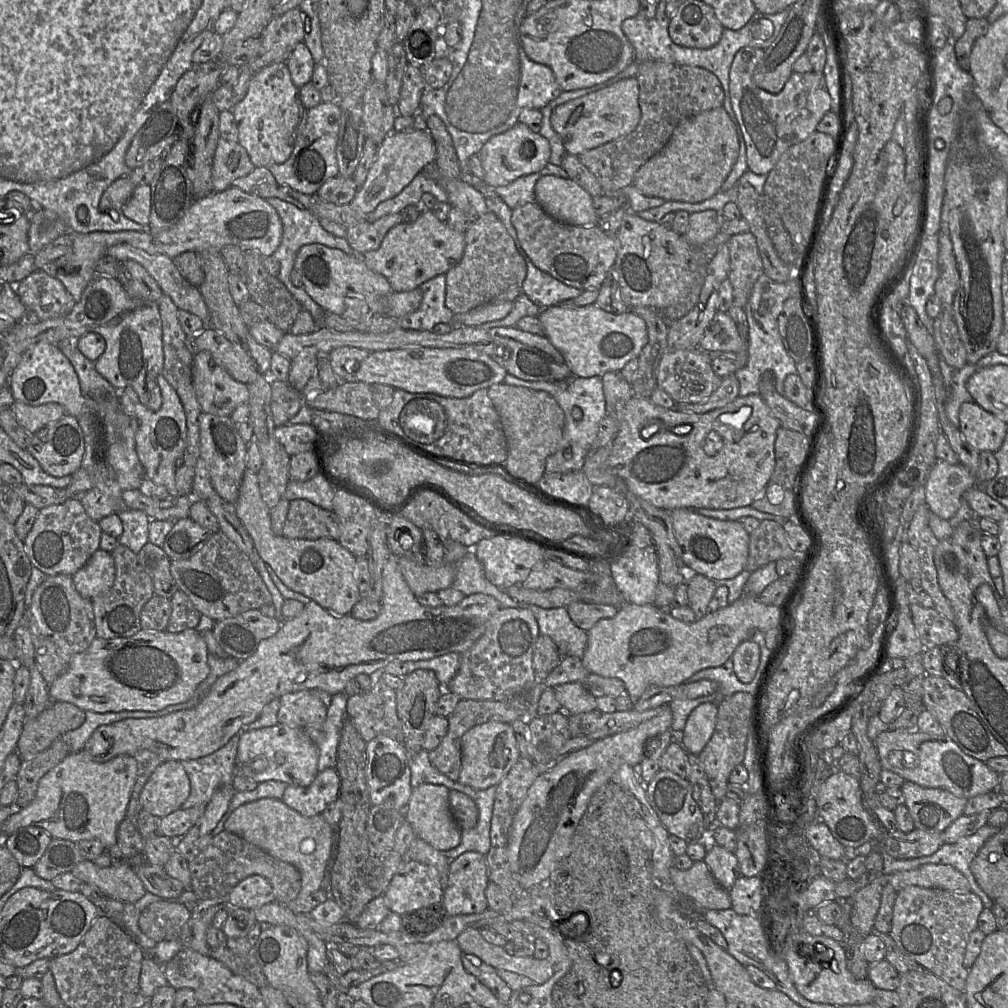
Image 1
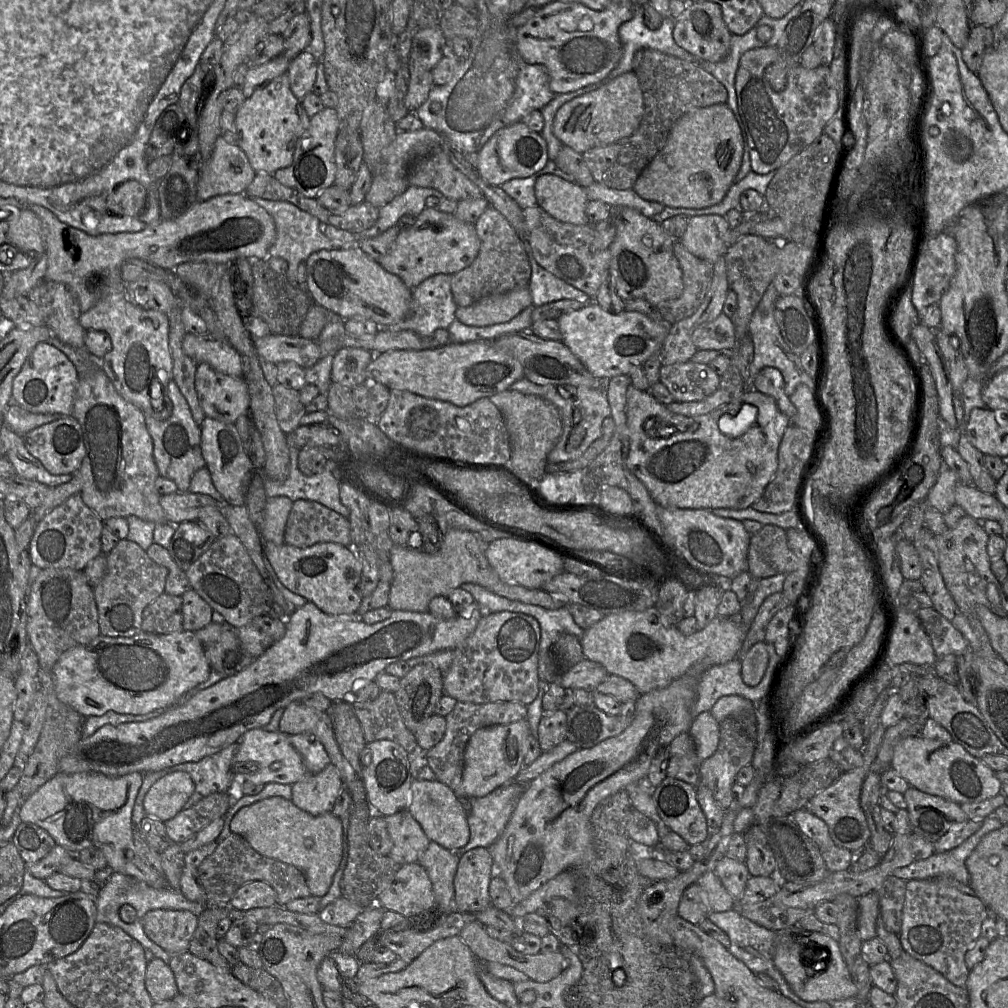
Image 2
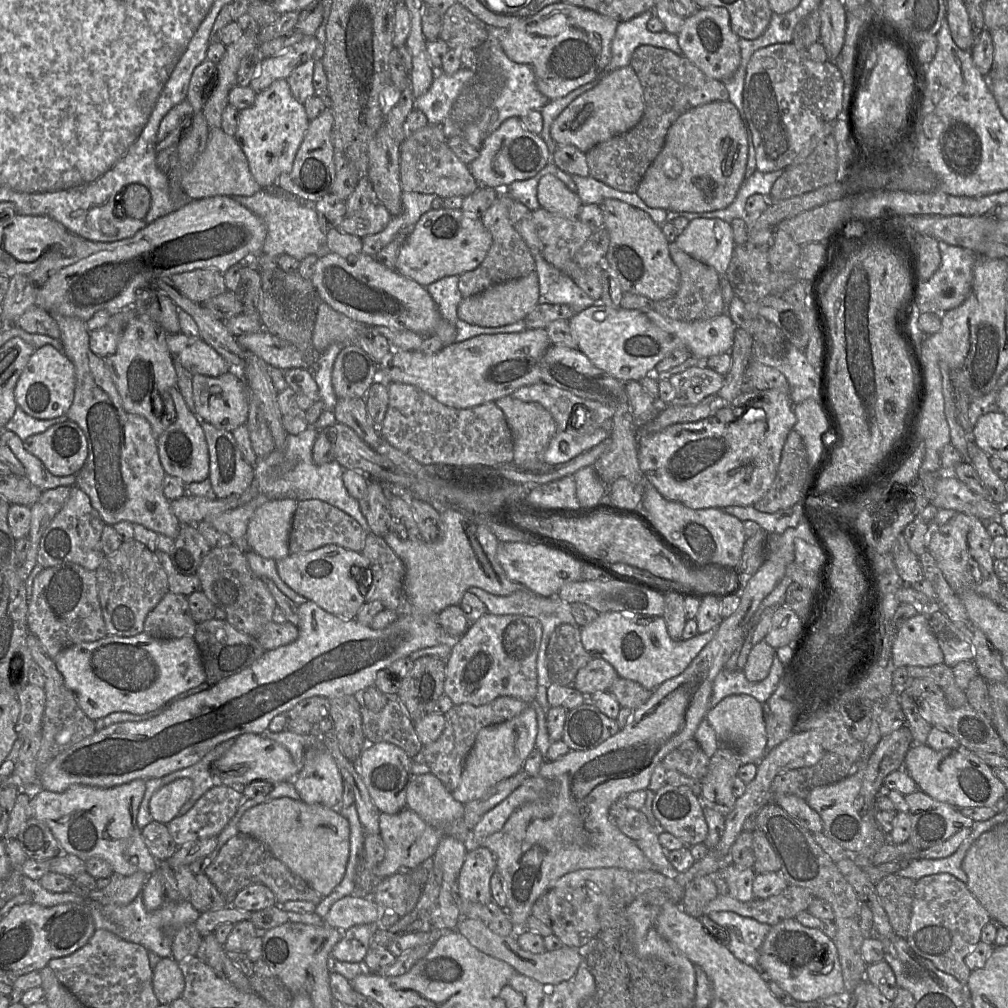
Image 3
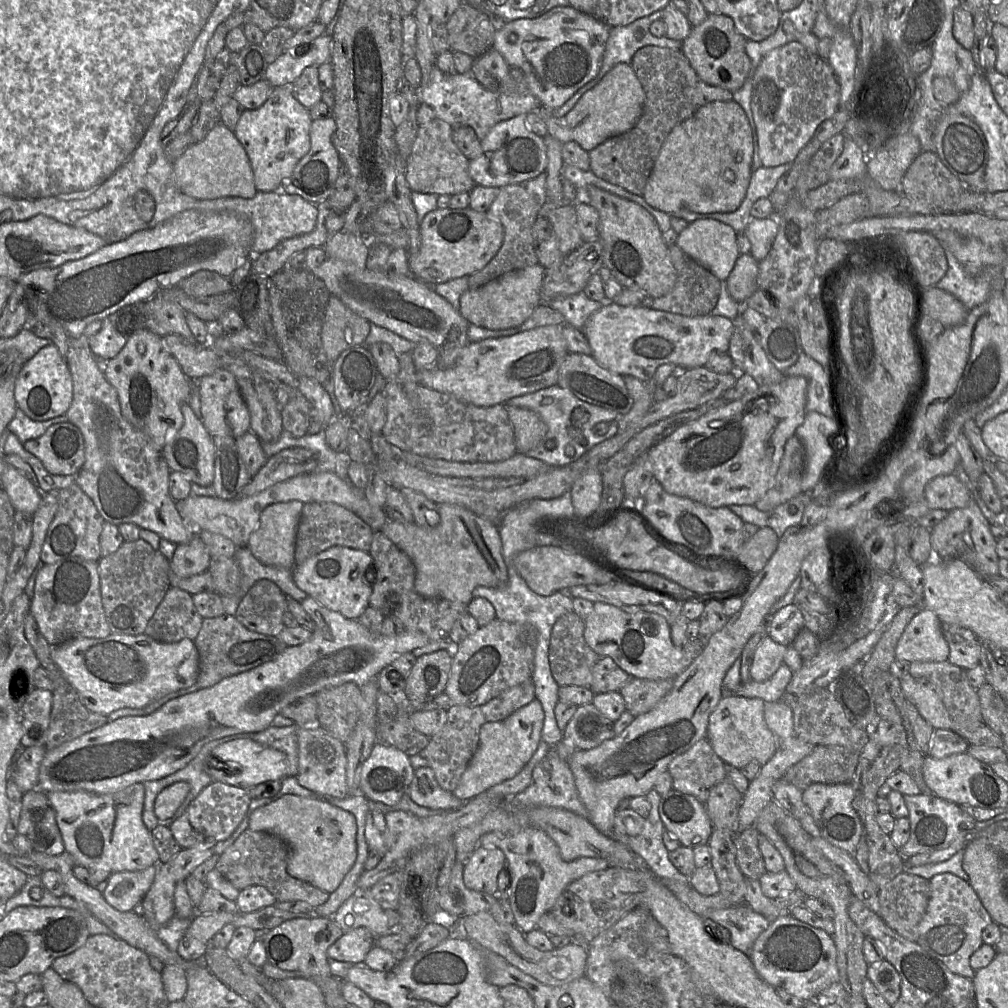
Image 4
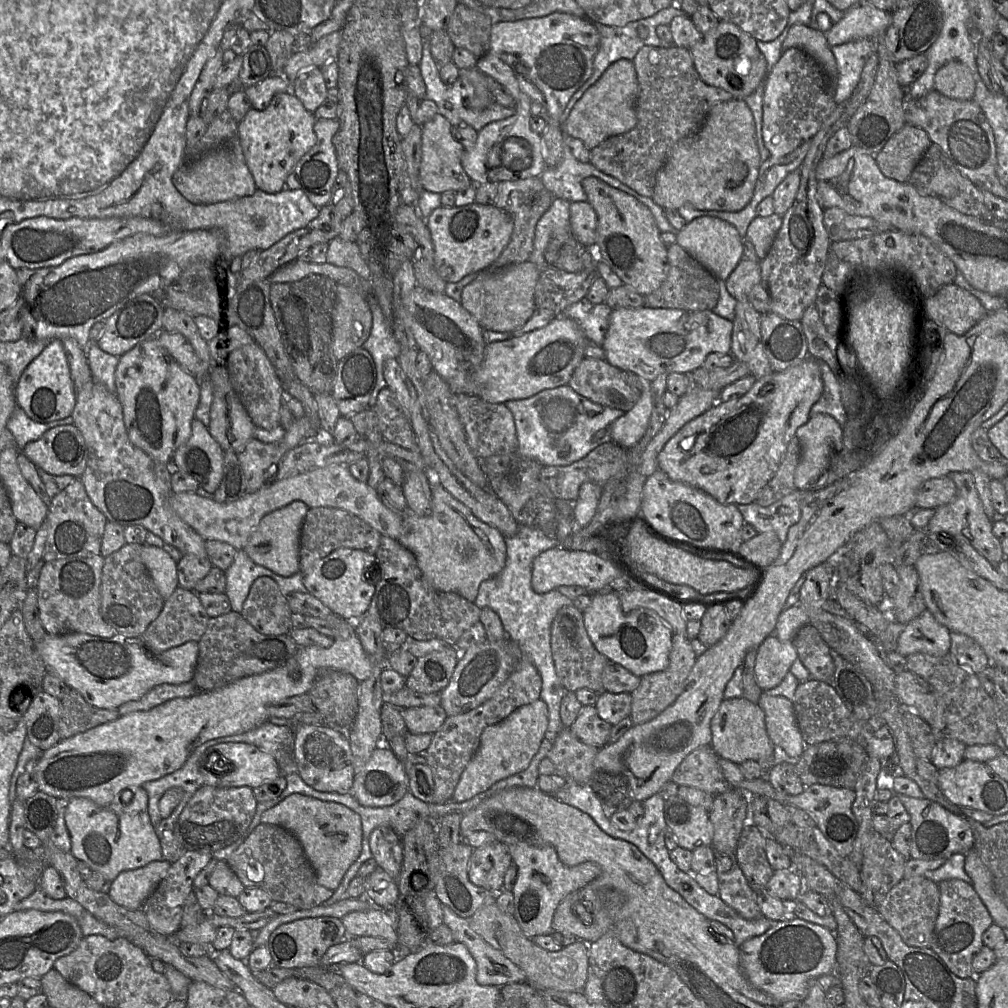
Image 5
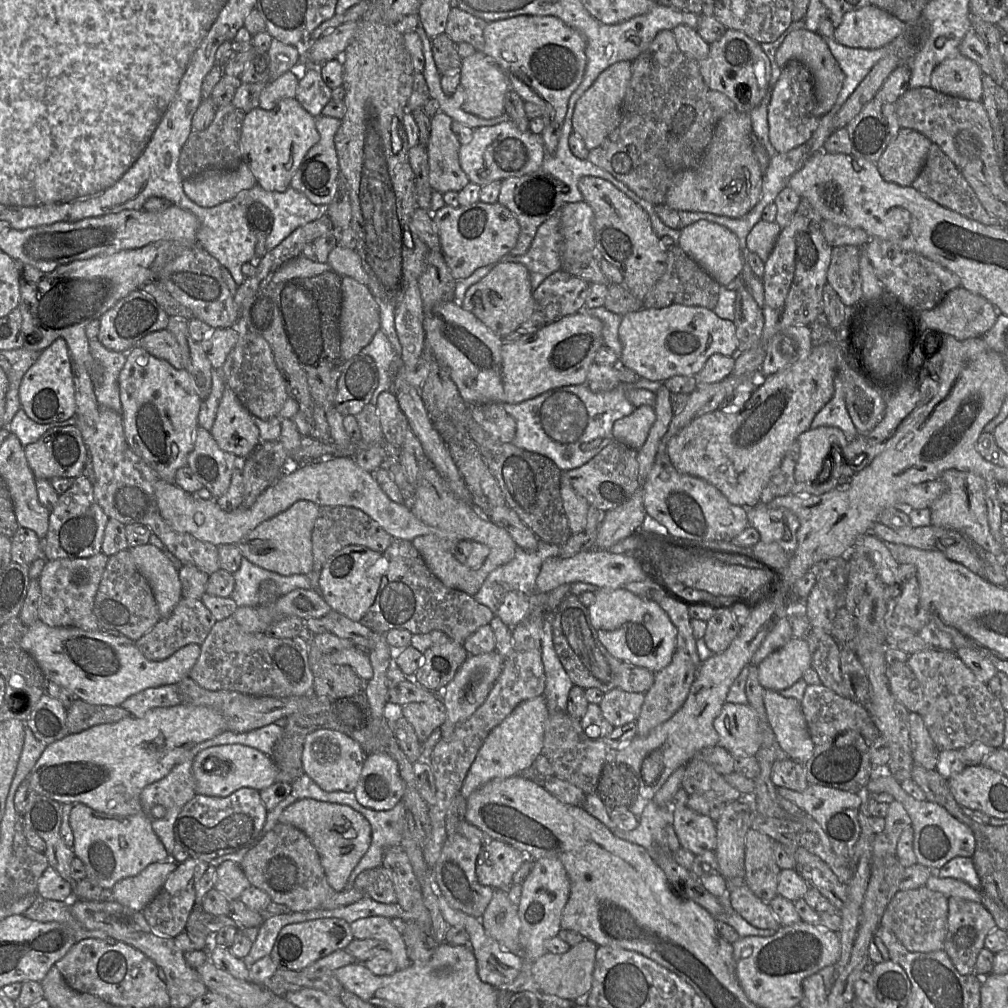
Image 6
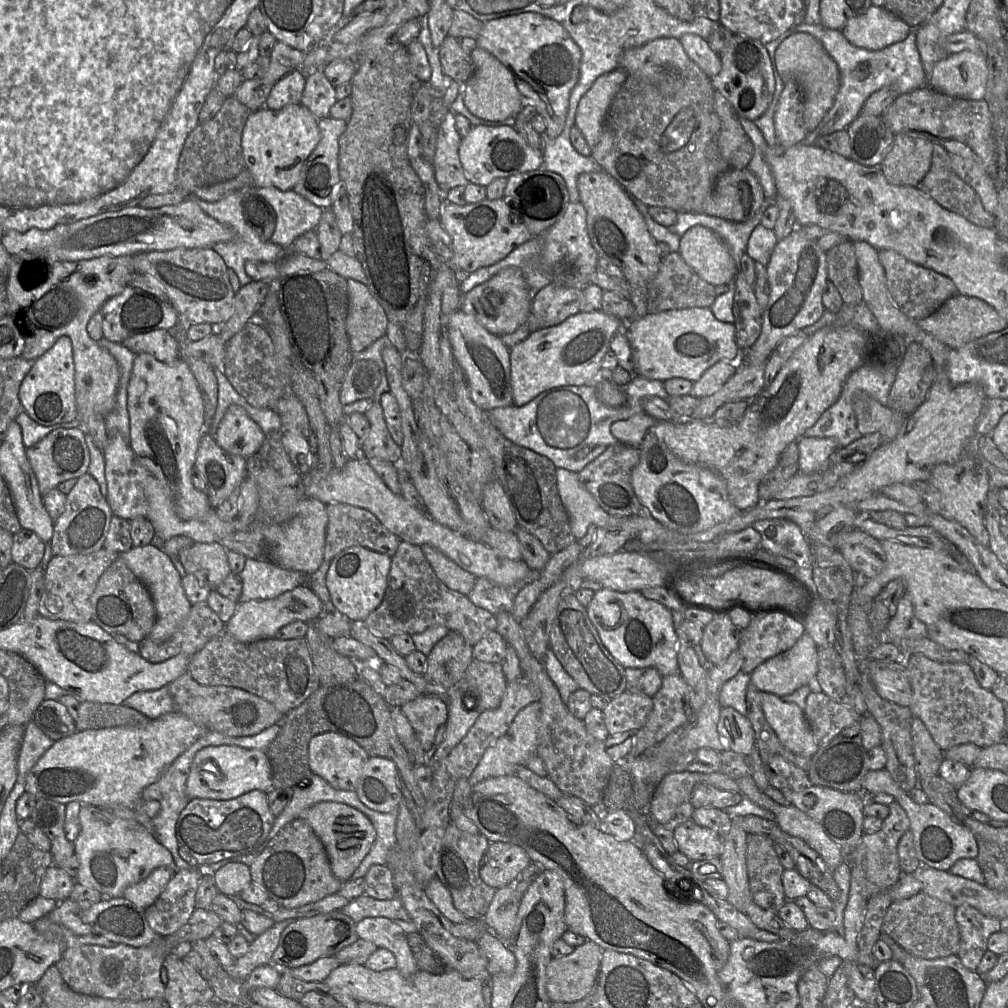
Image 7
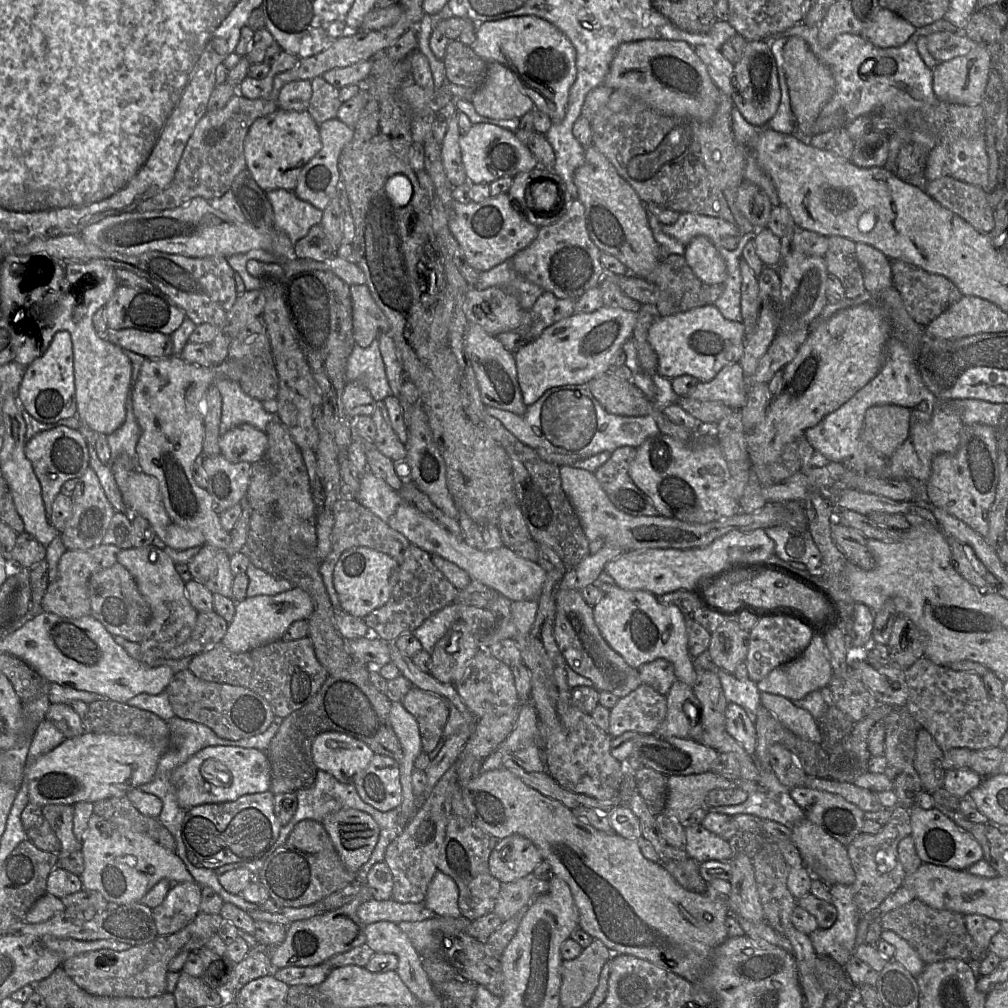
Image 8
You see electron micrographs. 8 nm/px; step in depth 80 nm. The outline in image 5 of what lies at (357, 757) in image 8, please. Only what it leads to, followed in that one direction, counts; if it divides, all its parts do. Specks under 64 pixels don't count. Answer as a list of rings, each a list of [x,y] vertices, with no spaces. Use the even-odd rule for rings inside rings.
[[[295,726],[294,757],[297,764],[297,772],[302,780],[315,790],[339,794],[353,793],[356,774],[353,768],[352,752],[346,731],[337,726]]]

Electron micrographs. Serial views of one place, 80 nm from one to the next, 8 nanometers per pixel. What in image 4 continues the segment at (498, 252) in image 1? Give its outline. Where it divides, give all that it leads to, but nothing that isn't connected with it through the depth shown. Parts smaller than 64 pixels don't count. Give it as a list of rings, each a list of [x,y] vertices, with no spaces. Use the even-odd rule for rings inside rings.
[[[513,184],[499,189],[487,212],[501,223],[504,230],[503,243],[497,254],[483,269],[468,276],[469,289],[480,288],[506,273],[539,263],[533,247],[533,225],[541,207],[536,197],[525,189],[524,184]]]

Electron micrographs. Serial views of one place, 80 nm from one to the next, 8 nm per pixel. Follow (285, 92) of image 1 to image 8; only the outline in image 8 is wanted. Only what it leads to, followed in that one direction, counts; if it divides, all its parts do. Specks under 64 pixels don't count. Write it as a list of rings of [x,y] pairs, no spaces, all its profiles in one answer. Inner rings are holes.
[[[277,110],[251,125],[244,141],[246,169],[264,191],[294,191],[302,168],[321,148],[318,124],[307,111]]]

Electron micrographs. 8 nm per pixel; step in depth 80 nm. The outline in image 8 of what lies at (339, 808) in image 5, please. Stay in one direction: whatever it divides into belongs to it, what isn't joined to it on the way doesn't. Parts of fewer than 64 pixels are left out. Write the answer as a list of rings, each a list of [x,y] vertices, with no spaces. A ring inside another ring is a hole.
[[[343,808],[321,822],[348,871],[357,873],[369,860],[379,838],[379,826],[366,812]]]

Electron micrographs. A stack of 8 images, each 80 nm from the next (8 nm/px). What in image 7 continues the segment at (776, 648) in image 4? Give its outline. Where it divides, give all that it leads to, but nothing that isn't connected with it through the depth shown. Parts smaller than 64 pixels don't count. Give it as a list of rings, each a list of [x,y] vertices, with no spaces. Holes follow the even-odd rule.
[[[807,634],[787,651],[769,658],[751,674],[751,683],[760,691],[780,697],[791,694],[816,676],[818,646]]]

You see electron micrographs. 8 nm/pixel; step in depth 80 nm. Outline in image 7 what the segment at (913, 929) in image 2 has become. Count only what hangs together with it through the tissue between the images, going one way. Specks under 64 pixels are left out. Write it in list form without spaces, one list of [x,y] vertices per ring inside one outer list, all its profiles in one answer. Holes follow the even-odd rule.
[[[970,905],[956,907],[955,920],[960,932],[957,957],[964,967],[975,971],[988,950],[988,938],[991,934],[1001,931],[1006,922],[988,917]]]

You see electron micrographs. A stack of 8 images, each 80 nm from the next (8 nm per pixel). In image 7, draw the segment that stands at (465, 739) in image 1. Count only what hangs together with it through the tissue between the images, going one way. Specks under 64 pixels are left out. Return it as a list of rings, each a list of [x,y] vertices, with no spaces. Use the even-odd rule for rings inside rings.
[[[532,702],[522,708],[514,718],[508,731],[496,739],[484,752],[481,760],[468,778],[471,786],[491,777],[515,774],[518,767],[537,753],[541,705]]]

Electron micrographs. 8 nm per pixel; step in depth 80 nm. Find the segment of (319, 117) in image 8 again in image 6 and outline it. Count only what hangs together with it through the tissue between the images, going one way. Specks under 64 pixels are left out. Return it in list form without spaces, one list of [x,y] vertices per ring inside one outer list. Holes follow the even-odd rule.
[[[307,64],[307,71],[299,79],[295,97],[314,118],[322,116],[323,108],[332,99],[332,89],[326,85],[320,72],[321,65]]]

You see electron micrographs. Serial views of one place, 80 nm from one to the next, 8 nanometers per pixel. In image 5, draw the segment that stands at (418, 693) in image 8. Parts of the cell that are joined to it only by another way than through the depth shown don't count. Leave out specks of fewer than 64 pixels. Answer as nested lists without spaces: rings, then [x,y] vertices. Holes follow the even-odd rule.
[[[420,706],[405,708],[402,716],[408,728],[413,734],[434,734],[442,726],[448,715],[441,706]]]

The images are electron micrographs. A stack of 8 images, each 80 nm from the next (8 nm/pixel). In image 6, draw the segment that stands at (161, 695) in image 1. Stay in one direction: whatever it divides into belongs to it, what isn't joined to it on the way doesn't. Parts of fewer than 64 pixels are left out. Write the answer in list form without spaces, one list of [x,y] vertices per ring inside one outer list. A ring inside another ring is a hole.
[[[41,620],[25,628],[20,646],[35,659],[47,681],[66,688],[89,704],[108,706],[120,706],[128,697],[148,688],[177,684],[185,677],[189,677],[200,655],[200,645],[188,644],[164,660],[151,661],[140,652],[135,641],[124,635],[114,636],[77,627],[51,627]]]

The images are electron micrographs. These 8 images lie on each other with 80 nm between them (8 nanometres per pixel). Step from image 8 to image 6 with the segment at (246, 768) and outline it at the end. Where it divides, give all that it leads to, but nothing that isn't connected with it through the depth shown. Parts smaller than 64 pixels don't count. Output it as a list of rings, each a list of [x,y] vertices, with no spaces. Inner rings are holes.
[[[242,744],[216,745],[203,749],[193,760],[192,772],[196,794],[213,797],[227,797],[244,787],[261,791],[276,781],[276,766],[272,757],[258,749]],[[209,758],[216,759],[225,768],[205,771],[203,764]]]

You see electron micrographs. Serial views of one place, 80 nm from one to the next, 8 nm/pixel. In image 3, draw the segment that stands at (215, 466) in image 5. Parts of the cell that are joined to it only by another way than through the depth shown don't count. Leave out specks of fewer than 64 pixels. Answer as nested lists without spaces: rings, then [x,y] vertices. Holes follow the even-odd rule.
[[[176,387],[169,392],[174,401],[176,420],[157,438],[160,462],[167,475],[180,478],[186,485],[204,481],[209,478],[209,451],[202,420],[188,408]]]

